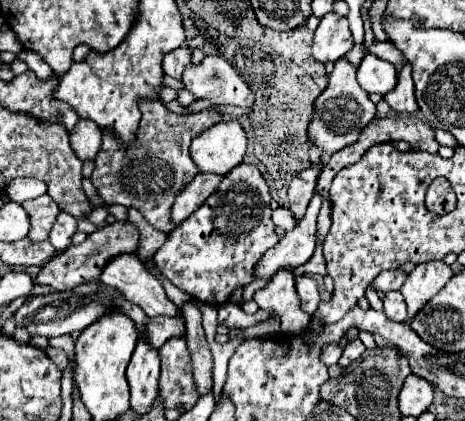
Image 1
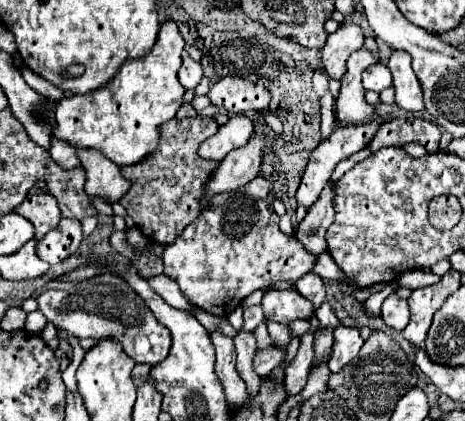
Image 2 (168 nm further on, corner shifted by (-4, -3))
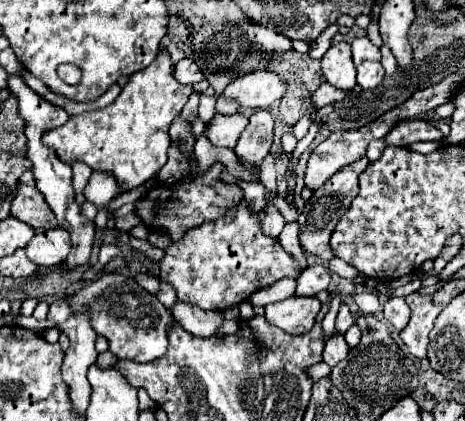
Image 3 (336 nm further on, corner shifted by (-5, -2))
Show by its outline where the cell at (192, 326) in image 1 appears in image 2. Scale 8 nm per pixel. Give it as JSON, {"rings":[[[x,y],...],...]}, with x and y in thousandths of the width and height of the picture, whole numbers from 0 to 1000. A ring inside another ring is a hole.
{"rings":[[[342,651],[342,656],[333,656],[333,660],[320,660],[320,675],[325,675],[325,684],[329,684],[363,727],[376,727],[376,732],[398,736],[398,741],[406,741],[406,736],[419,732],[419,727],[411,727],[411,722],[402,717],[402,708],[389,698],[389,689],[385,689],[385,679],[376,675],[376,665],[359,660],[355,651]]]}

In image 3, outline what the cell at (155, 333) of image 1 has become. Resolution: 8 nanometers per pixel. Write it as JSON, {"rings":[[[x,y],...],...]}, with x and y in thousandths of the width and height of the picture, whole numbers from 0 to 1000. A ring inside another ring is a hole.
{"rings":[[[224,648],[215,663],[194,667],[172,691],[142,701],[138,715],[155,743],[189,743],[198,781],[232,805],[237,834],[254,853],[318,862],[357,838],[357,786],[370,767],[370,748],[340,715],[340,705],[301,682],[288,658]]]}

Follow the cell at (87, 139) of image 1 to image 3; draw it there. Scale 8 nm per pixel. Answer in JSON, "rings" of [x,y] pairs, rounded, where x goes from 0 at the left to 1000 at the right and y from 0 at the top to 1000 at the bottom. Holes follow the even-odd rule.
{"rings":[[[198,406],[194,430],[181,449],[181,468],[185,477],[202,482],[211,492],[211,511],[202,520],[206,539],[228,539],[232,525],[232,482],[254,468],[262,458],[258,435],[249,430],[249,420],[232,406]]]}

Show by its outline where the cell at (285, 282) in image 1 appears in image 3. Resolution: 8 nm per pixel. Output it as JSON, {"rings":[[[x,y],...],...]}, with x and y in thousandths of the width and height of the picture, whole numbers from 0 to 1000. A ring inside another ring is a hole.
{"rings":[[[619,705],[598,720],[568,729],[572,758],[624,796],[662,791],[675,777],[675,758],[688,739],[688,715],[680,705]]]}

